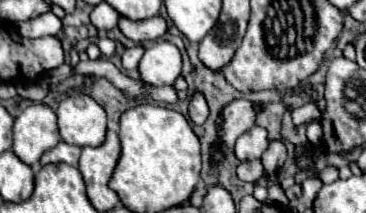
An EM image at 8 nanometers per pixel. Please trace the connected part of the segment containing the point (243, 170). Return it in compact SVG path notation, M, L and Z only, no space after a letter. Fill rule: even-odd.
M260 160L240 162L238 168L236 168L236 172L238 172L238 178L240 178L242 182L252 182L252 184L256 184L260 178L266 176L266 170L264 170L264 166L262 166Z

